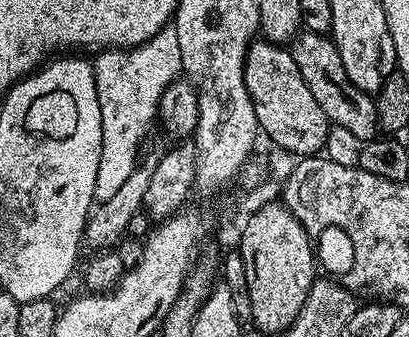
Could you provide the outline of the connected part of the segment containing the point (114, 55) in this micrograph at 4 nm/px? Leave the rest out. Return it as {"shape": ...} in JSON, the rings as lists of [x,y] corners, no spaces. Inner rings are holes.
{"shape":[[[175,27],[164,28],[137,48],[104,50],[95,57],[98,106],[102,110],[102,158],[98,162],[96,200],[114,198],[132,172],[137,171],[140,139],[158,116],[160,99],[182,72],[182,50],[178,50]]]}

